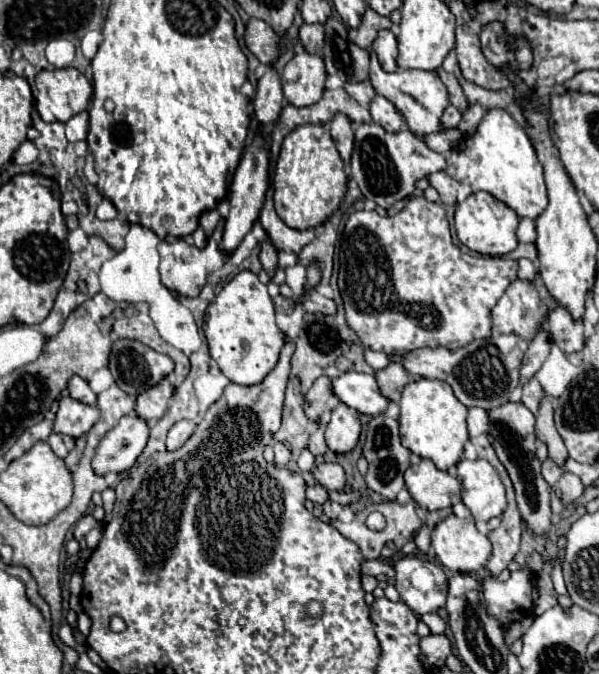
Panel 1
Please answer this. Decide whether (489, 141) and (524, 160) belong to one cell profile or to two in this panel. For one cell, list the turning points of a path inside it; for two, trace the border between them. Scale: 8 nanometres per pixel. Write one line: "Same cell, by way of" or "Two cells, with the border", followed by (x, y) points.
Same cell, by way of (506, 150)

